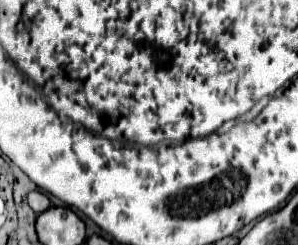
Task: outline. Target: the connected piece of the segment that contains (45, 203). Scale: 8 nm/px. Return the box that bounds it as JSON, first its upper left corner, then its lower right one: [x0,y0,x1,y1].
[28,190,50,214]

